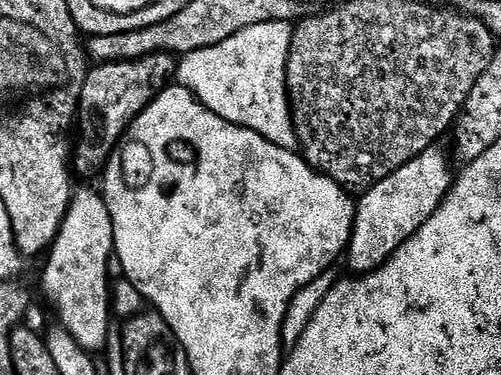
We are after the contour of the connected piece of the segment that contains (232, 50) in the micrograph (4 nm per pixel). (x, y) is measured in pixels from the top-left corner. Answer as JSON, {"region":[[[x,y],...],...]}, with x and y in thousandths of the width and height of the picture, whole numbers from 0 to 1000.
{"region":[[[581,59],[507,64],[507,75],[491,75],[459,96],[443,107],[443,117],[395,128],[357,157],[349,216],[381,240],[413,293],[427,296],[439,315],[467,328],[469,336],[487,336],[493,347],[507,347],[531,373],[563,395],[591,400],[595,389],[591,328],[575,248],[575,152],[583,136],[585,77]]]}

